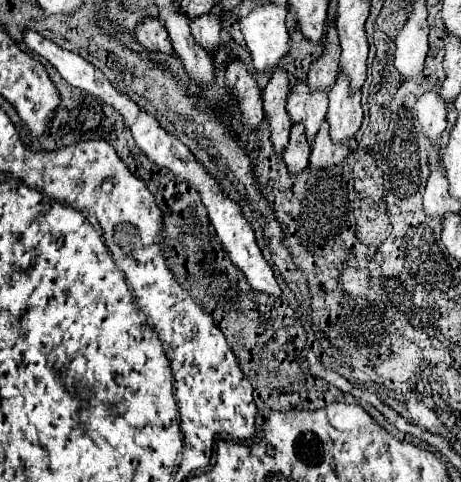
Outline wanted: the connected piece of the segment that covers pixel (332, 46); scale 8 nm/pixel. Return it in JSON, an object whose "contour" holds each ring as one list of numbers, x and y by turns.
{"contour":[[330,25,326,43,324,43,324,53,318,61,310,65,308,73,308,89,330,89,338,77,338,57,340,57,340,43,336,35,336,27]]}

